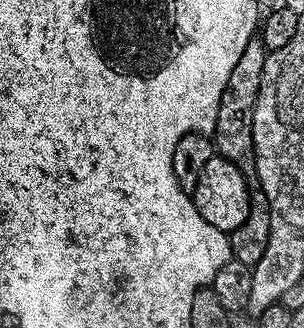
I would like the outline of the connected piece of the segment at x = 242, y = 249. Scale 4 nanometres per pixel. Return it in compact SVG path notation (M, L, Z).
M254 39L246 43L246 51L242 51L242 59L230 71L230 79L226 79L226 91L222 91L222 99L218 103L218 119L214 130L214 149L221 157L225 157L238 171L242 171L244 181L248 185L250 211L246 215L246 223L228 234L228 242L232 248L232 260L241 261L253 266L262 259L266 251L266 243L270 243L270 207L266 203L266 195L260 190L260 180L256 174L256 152L254 151L254 107L258 99L258 87L262 83L262 67L266 50L263 41Z

